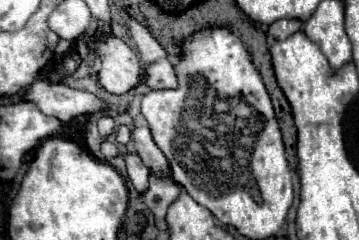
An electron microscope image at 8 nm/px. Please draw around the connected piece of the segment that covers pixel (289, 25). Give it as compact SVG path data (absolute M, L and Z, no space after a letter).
M278 20L274 24L270 24L268 28L268 34L276 40L284 40L288 36L292 36L294 32L298 32L302 28L302 22L300 20Z

